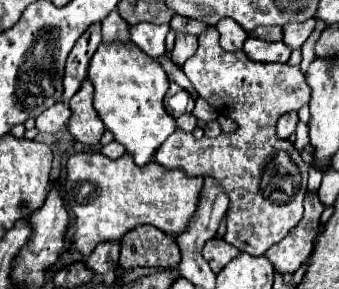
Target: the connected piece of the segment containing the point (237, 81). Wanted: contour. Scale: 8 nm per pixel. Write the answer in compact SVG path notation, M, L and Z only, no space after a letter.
M208 26L198 36L198 42L200 44L196 54L184 64L184 74L188 76L196 92L208 104L212 104L220 114L232 118L238 124L238 128L230 134L220 134L216 138L200 138L200 140L178 128L156 152L156 162L162 164L164 168L182 168L188 176L214 178L230 198L230 208L226 214L228 232L224 234L224 238L240 252L260 256L268 250L268 246L280 242L302 218L302 200L304 200L310 166L300 158L300 152L292 146L290 140L278 138L276 122L282 114L308 106L310 90L298 66L278 64L278 62L254 62L244 52L222 50L218 42L216 26Z

